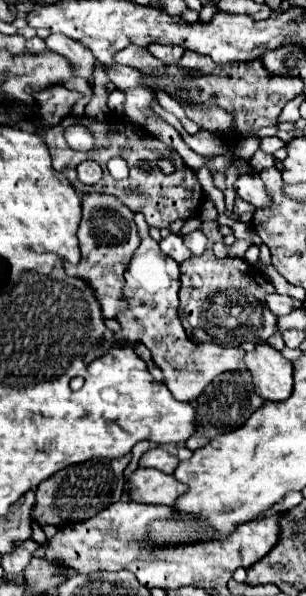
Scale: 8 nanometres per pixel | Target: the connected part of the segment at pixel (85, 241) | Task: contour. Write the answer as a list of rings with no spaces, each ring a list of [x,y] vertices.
[[[83,194],[81,198],[83,216],[79,222],[79,242],[81,242],[81,262],[79,264],[65,264],[67,276],[83,278],[99,298],[103,308],[103,318],[115,318],[115,314],[125,310],[125,302],[121,298],[121,290],[125,284],[123,272],[139,246],[137,226],[133,222],[133,212],[119,202],[119,198],[111,194]]]

